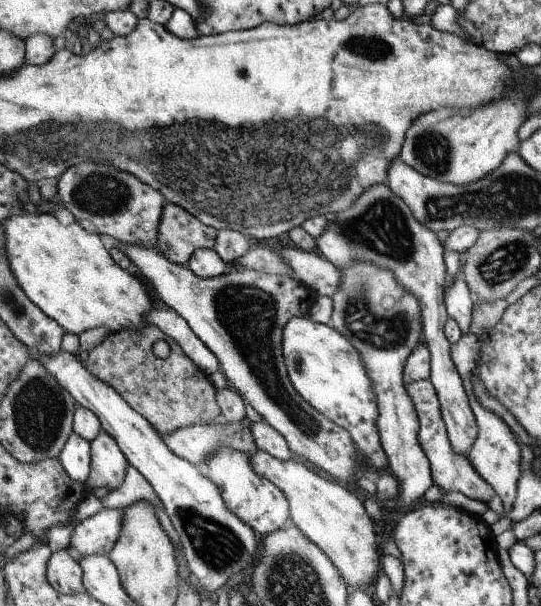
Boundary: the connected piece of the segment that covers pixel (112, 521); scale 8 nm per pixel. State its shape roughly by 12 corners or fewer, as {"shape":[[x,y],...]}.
{"shape":[[104,508],[73,528],[68,551],[109,555],[123,529],[120,508]]}

